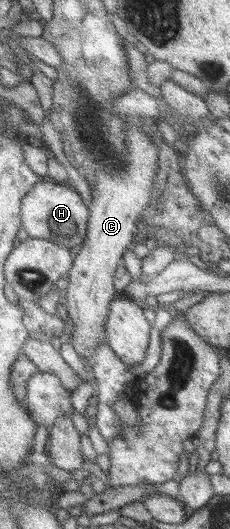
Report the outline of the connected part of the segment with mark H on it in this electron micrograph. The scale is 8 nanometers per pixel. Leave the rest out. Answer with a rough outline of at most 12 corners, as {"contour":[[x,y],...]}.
{"contour":[[43,179],[22,201],[30,237],[80,252],[90,207]]}

